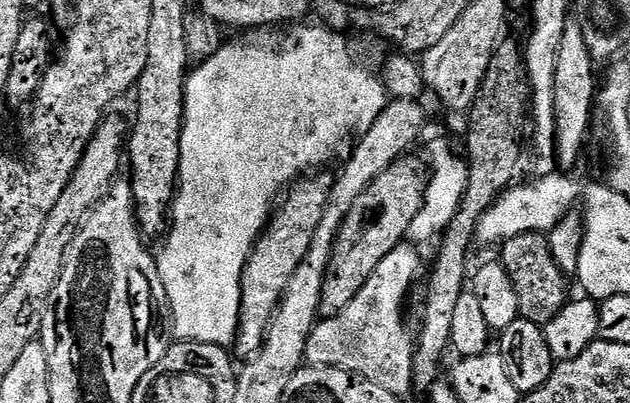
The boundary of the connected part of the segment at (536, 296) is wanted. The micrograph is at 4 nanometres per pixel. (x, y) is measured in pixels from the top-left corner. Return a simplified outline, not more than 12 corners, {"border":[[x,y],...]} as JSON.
{"border":[[538,232],[506,240],[499,261],[520,318],[545,327],[569,299]]}

